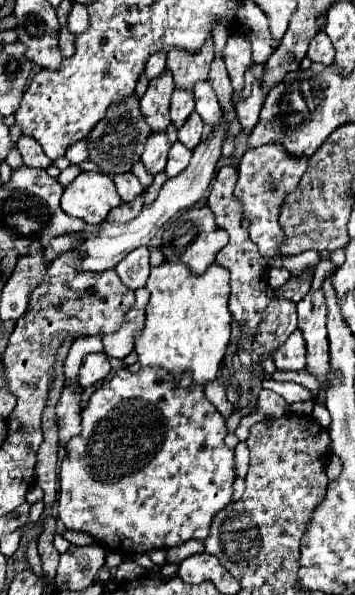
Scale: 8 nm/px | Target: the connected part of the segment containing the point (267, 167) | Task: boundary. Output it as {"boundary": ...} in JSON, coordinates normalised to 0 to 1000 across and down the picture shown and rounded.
{"boundary":[[[755,242],[732,245],[721,252],[699,252],[670,279],[670,309],[665,309],[665,329],[682,339],[687,370],[704,373],[699,390],[715,410],[732,417],[732,427],[744,434],[783,434],[783,417],[794,410],[794,383],[783,376],[783,356],[794,346],[794,336],[811,323],[839,316],[839,306],[851,292],[862,289],[868,266],[823,266],[811,262],[794,245]]]}

